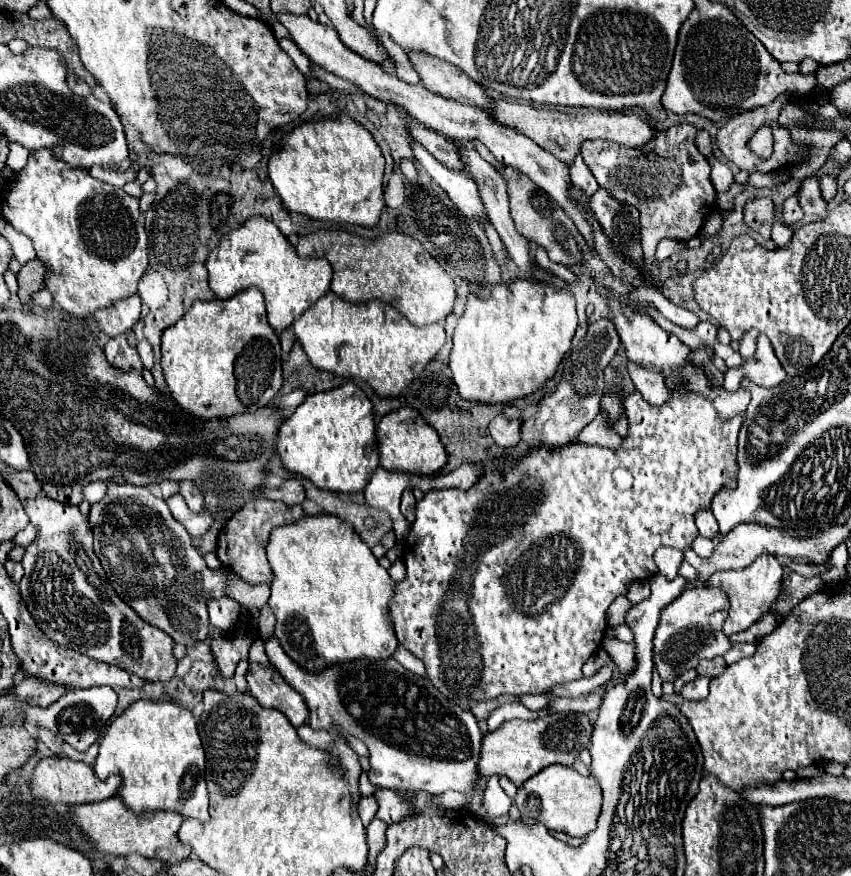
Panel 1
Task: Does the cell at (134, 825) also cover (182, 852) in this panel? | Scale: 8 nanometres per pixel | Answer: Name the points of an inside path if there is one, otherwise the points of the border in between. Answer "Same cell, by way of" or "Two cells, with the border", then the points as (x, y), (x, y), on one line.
Same cell, by way of (155, 842)

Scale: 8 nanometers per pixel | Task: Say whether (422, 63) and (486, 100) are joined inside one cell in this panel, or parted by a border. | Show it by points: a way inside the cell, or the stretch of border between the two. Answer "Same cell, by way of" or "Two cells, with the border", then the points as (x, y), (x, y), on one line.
Same cell, by way of (449, 86)

